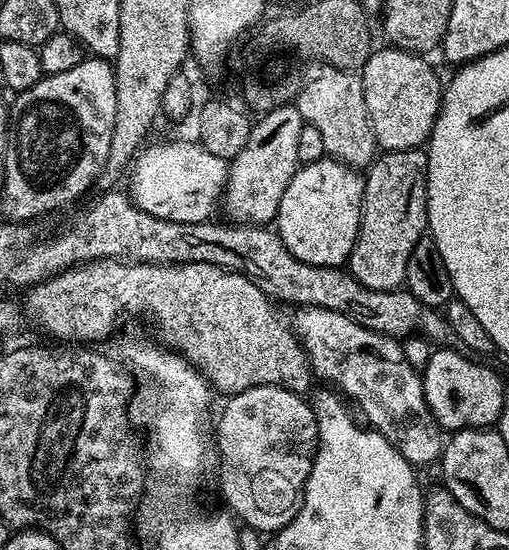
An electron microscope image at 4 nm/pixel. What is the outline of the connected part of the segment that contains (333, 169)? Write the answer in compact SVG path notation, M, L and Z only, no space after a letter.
M324 157L312 163L304 163L289 181L289 189L285 189L285 197L281 197L279 212L273 223L277 228L279 240L301 261L318 267L342 268L355 244L359 242L359 229L365 218L363 212L363 179L358 170L347 167L341 161Z

